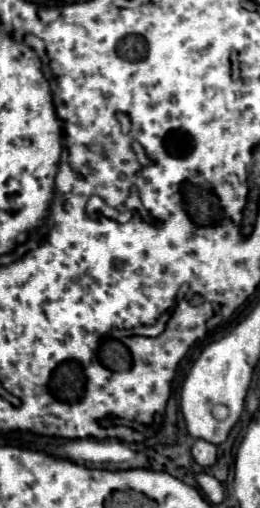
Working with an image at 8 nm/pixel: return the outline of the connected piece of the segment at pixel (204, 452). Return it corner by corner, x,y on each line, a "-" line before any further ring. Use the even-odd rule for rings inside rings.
197,439
193,443
193,459
201,465
201,467
211,467
217,461
217,447
213,443
207,443
203,439

